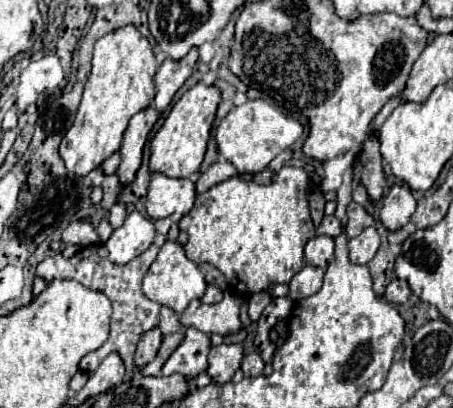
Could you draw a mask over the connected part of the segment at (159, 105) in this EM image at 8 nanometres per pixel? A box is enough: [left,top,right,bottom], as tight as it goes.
[152,48,198,112]

